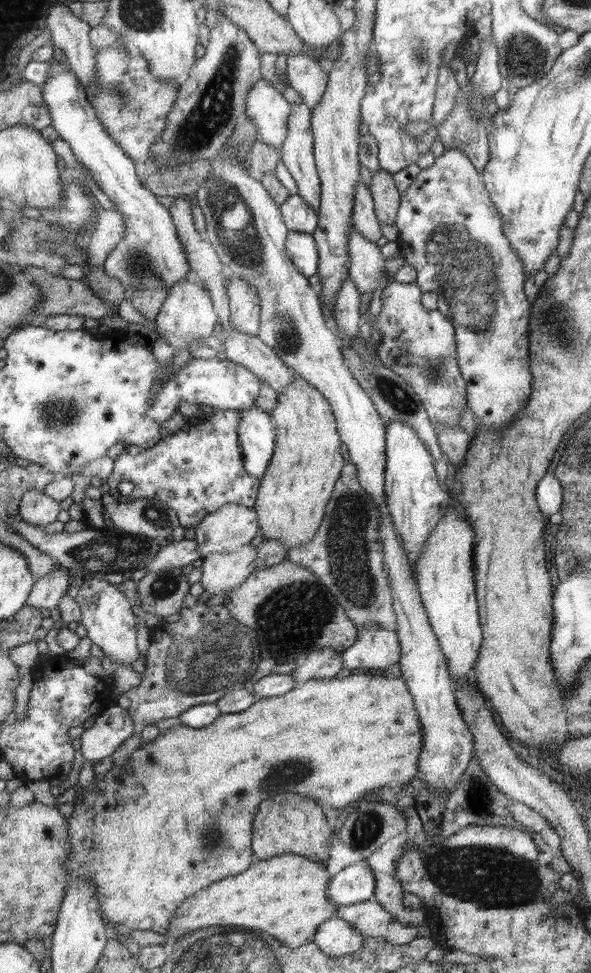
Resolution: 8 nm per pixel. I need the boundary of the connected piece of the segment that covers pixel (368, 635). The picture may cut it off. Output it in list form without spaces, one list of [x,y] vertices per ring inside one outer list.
[[[369,624],[358,626],[358,639],[354,644],[341,651],[342,664],[345,673],[350,672],[383,672],[401,660],[400,638],[394,630],[384,630]]]

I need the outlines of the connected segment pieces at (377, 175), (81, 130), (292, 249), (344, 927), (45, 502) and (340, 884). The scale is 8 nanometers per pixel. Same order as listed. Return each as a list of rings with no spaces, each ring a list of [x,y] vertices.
[[[382,168],[378,172],[372,173],[369,189],[376,216],[382,224],[394,224],[402,194],[394,184],[392,173]]]
[[[52,60],[49,63],[52,64],[52,69],[41,91],[51,117],[51,125],[58,132],[59,138],[70,144],[78,162],[88,168],[93,180],[124,217],[124,236],[103,262],[105,273],[110,278],[117,278],[126,288],[131,285],[135,292],[141,286],[155,286],[156,282],[163,282],[167,290],[170,290],[179,280],[192,273],[170,211],[160,203],[154,192],[143,185],[143,180],[136,173],[135,160],[126,154],[125,149],[102,124],[97,110],[90,104],[88,92],[73,71],[58,61]]]
[[[289,230],[285,242],[288,258],[304,276],[314,276],[317,272],[319,254],[316,241],[310,233]]]
[[[337,916],[326,920],[326,923],[318,928],[317,935],[313,936],[313,942],[330,957],[348,956],[361,951],[368,939]]]
[[[30,490],[21,499],[19,516],[34,526],[45,527],[57,520],[60,511],[57,500],[46,496],[43,491]]]
[[[368,860],[343,868],[329,878],[329,901],[335,906],[365,903],[376,895],[376,877]]]

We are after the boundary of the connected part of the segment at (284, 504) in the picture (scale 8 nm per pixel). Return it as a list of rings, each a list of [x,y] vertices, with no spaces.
[[[297,377],[278,392],[278,404],[269,414],[275,424],[277,434],[272,459],[261,476],[261,488],[257,492],[257,502],[253,506],[257,512],[264,540],[279,540],[286,548],[294,548],[311,542],[322,524],[326,505],[335,490],[335,482],[344,470],[344,456],[340,454],[340,430],[336,430],[333,407],[325,396],[306,380]]]

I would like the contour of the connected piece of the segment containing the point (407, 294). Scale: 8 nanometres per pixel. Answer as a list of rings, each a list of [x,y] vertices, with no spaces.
[[[394,281],[384,287],[382,312],[376,316],[376,329],[380,333],[377,356],[384,367],[402,377],[419,396],[433,426],[453,426],[459,424],[460,414],[468,406],[468,385],[458,364],[456,329],[444,313],[426,310],[421,303],[422,294],[415,282]]]

